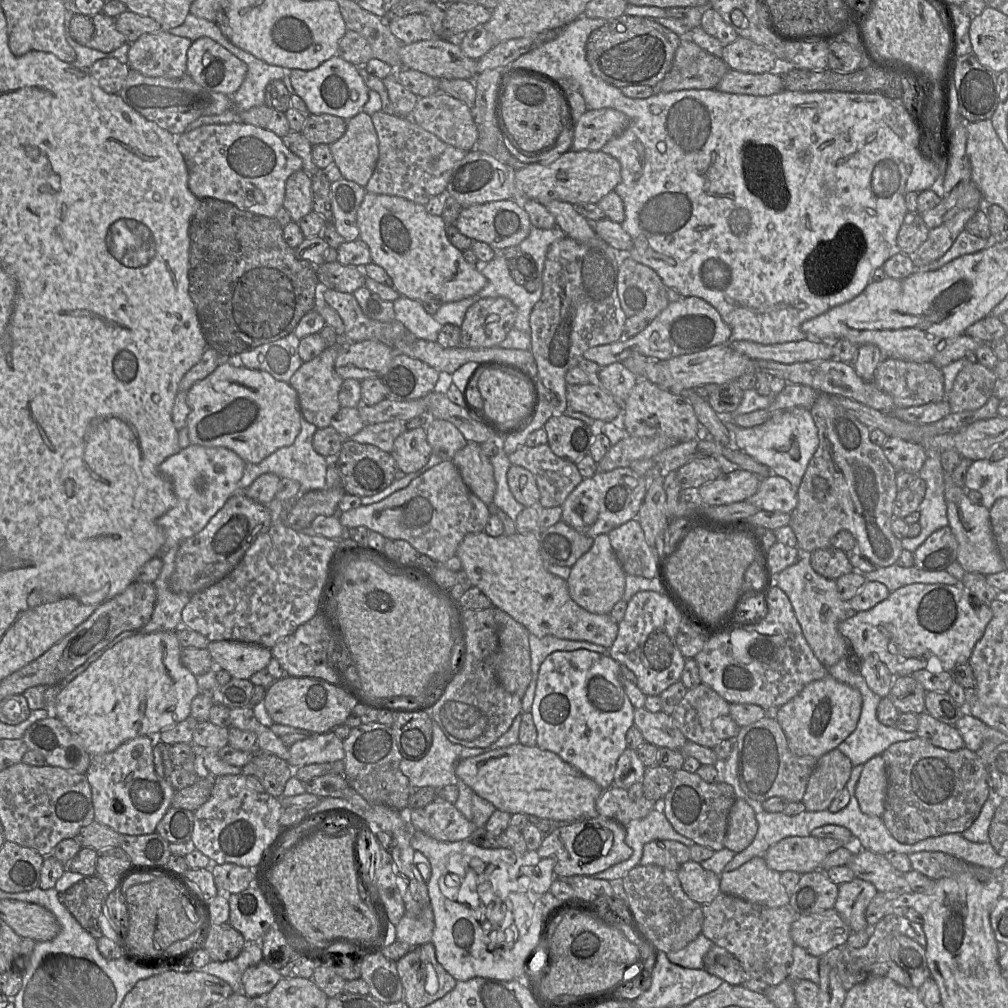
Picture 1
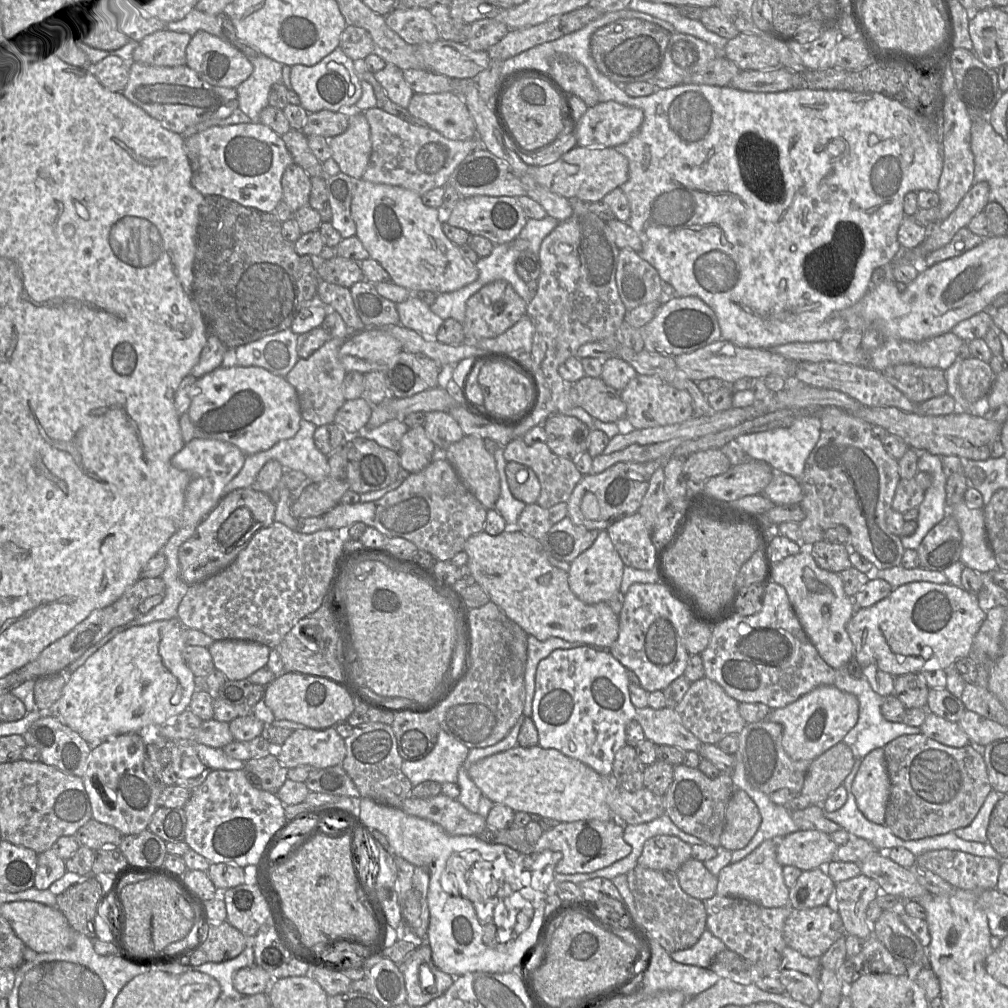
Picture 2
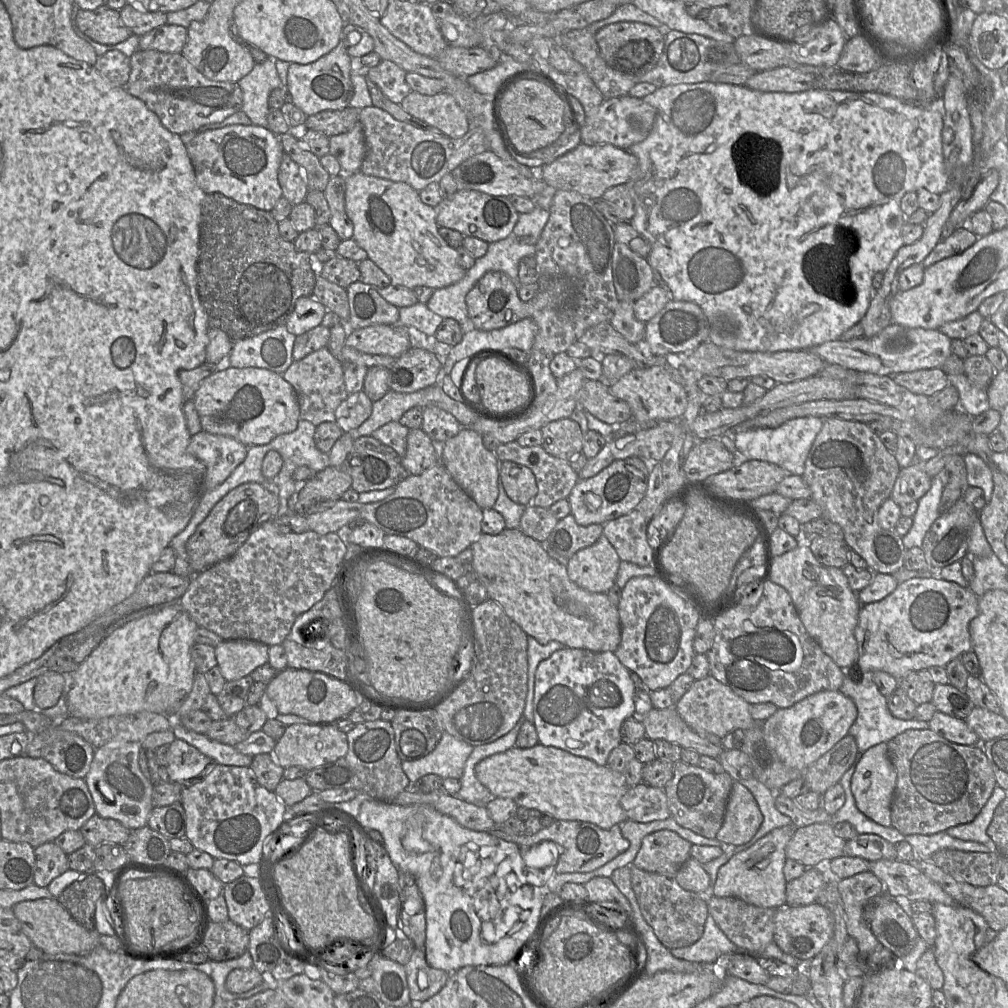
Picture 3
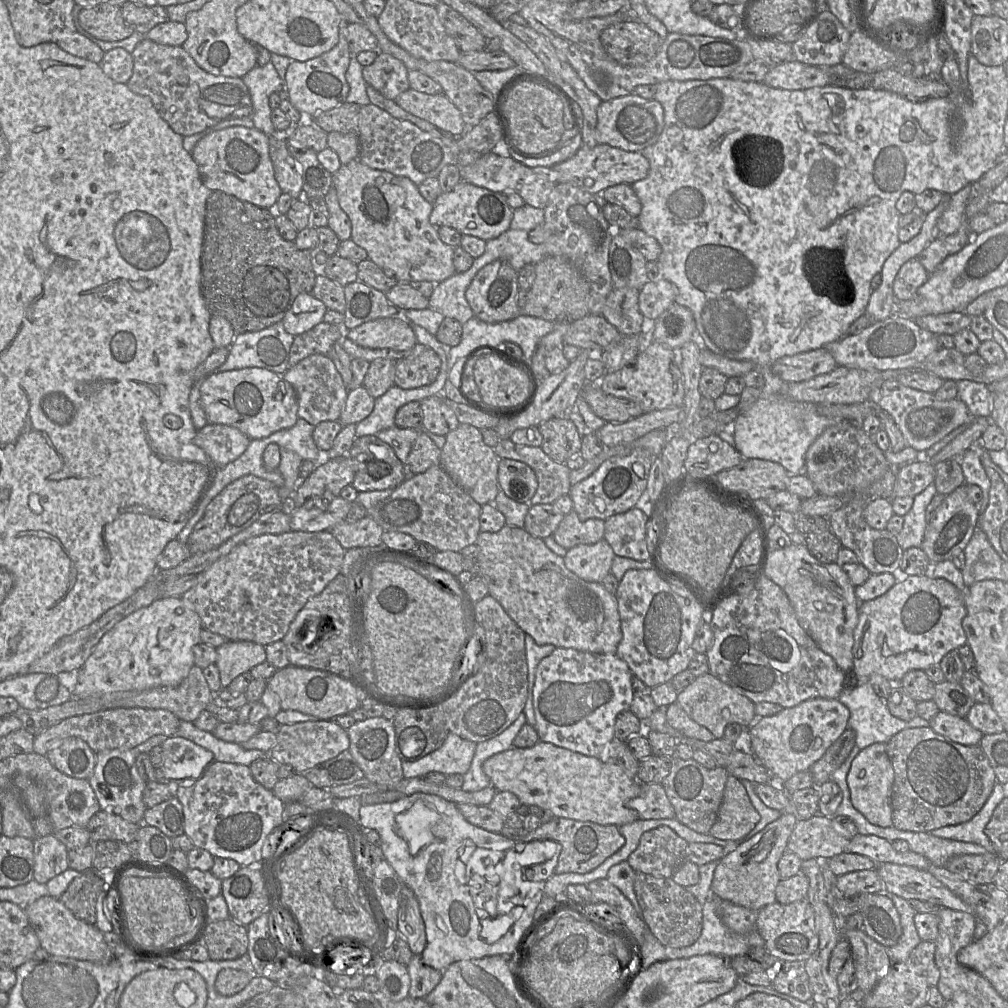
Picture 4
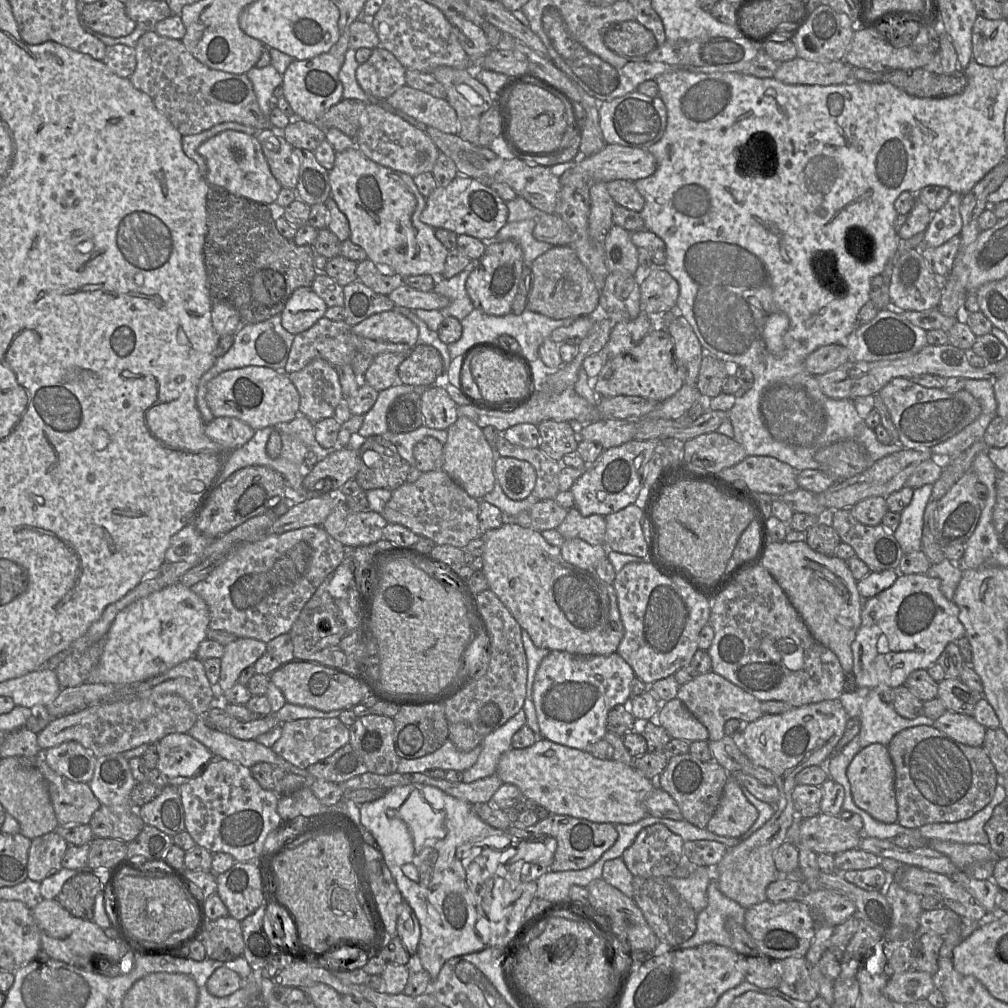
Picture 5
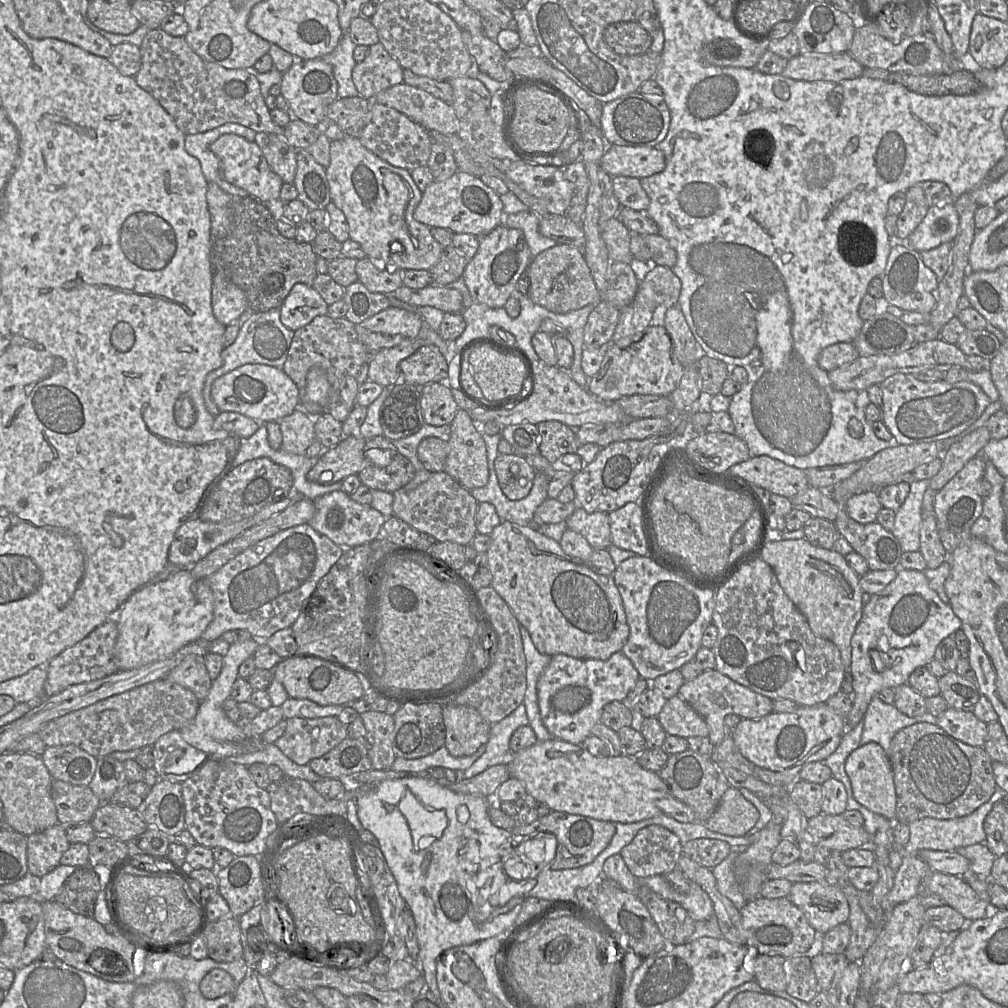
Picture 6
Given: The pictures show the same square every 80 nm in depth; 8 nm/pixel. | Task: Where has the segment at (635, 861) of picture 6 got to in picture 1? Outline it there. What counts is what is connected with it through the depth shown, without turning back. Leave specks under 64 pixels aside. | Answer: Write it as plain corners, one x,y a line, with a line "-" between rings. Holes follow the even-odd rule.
653,840
644,845
640,865
658,865
677,871
690,859
688,846
674,840

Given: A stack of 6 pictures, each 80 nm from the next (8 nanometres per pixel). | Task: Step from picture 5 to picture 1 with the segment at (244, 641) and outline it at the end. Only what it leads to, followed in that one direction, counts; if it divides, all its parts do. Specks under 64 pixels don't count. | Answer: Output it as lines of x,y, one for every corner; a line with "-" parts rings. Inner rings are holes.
211,641
207,650
214,663
238,679
249,679
254,673
267,668
272,658
269,648
237,641

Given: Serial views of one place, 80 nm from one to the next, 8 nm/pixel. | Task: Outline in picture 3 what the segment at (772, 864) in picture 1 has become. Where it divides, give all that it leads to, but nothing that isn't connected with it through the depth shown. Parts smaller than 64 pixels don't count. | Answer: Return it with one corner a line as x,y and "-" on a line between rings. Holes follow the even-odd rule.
815,823
797,828
786,845
785,856
806,868
823,868
826,863
843,856
844,839
834,832
834,825

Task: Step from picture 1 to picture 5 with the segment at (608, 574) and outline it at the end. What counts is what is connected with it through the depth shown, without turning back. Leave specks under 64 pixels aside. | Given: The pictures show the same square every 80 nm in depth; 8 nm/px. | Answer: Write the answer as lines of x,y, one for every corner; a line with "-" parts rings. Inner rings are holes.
579,538
565,539
560,549
565,561
585,570
594,570
597,563
607,557
605,545
591,545

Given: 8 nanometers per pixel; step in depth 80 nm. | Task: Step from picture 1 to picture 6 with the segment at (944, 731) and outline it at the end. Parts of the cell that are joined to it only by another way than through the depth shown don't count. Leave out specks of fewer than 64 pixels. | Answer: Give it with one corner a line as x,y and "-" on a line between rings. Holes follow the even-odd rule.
948,707
937,718
936,724
952,737
971,746
984,747
988,724
979,720
973,712

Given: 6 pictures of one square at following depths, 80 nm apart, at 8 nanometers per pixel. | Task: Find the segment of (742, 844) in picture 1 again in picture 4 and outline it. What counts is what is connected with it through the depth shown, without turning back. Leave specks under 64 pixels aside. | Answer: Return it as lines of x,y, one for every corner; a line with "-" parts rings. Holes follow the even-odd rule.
728,775
717,820
709,834
722,840
736,841
745,837
760,820
741,780

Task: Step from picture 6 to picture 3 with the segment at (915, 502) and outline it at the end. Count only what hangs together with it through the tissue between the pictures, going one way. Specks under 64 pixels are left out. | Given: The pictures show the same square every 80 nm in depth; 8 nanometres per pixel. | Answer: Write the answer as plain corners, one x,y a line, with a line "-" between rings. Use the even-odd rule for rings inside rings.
938,475
932,478
932,484
927,493
917,501
917,510
912,517
913,524
902,539
905,549
921,548
925,534
932,523
940,516
939,503
944,489

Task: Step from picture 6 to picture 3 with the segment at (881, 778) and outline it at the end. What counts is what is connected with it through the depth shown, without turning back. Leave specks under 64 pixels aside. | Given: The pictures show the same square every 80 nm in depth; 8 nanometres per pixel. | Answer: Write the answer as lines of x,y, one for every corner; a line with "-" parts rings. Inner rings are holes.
879,743
861,755
851,779
851,790
856,806
873,822
890,827
891,802
896,786
896,772
887,754
887,743

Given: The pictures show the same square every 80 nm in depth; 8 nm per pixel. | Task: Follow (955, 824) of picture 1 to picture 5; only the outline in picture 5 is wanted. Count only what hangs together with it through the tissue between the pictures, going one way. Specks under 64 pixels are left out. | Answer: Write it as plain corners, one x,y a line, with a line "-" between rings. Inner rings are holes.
934,726
905,729
891,739
887,748
895,770
897,823
905,828
969,819
992,800
1000,782
983,746
960,743

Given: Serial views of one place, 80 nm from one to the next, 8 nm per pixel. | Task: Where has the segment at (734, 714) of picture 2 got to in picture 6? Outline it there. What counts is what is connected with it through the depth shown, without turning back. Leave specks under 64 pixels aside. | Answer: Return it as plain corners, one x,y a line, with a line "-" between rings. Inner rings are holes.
716,669
705,670
695,679
686,681
680,687
678,696
705,720
709,727
709,739
714,746
718,746
731,735
732,730
724,724
727,715
735,714
742,719
758,719
773,712
772,699
733,681

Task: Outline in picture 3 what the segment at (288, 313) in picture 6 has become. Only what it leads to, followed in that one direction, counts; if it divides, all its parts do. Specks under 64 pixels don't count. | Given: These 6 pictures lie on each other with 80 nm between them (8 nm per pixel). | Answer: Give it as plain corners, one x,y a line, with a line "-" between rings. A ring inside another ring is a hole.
301,297
297,300
285,326
291,334
301,335
322,325
323,317
327,311
327,308
314,297

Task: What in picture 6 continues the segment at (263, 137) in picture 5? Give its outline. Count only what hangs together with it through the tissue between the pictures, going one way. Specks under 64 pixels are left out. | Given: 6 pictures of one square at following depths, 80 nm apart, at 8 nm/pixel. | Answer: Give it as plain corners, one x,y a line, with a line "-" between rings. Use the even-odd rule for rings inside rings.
282,129
282,135
276,135
276,134
266,133
266,132
256,132
254,142
259,146
270,168
282,179
282,181
284,183
294,183
296,166
297,166
296,149
290,146
288,142
284,139
283,129

